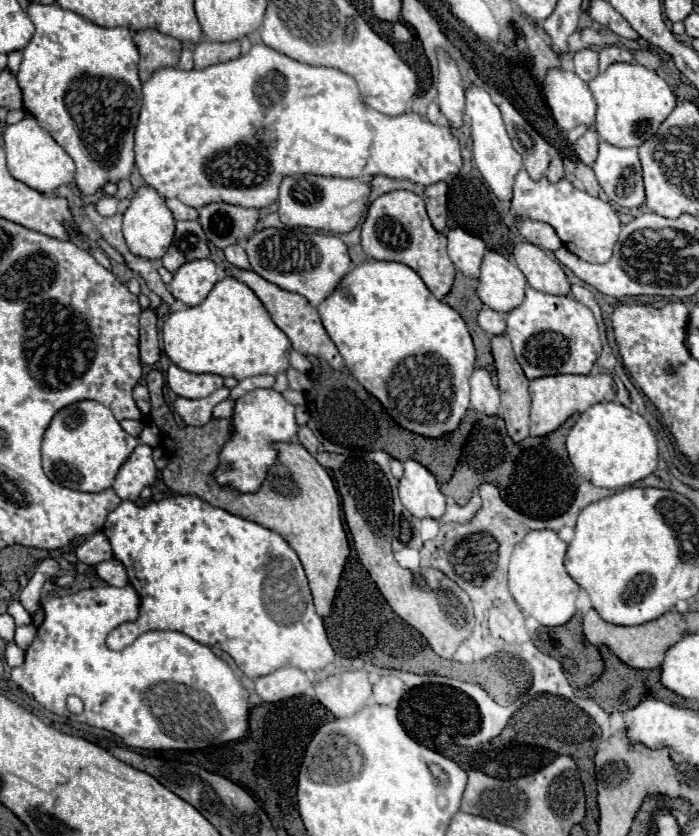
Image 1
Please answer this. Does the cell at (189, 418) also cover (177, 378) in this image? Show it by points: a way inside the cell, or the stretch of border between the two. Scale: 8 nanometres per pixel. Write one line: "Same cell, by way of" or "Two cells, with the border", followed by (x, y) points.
Two cells, with the border (177, 397), (189, 399), (206, 398), (206, 396), (210, 396), (210, 394), (213, 394), (216, 390), (218, 390), (218, 388), (222, 388), (223, 385)

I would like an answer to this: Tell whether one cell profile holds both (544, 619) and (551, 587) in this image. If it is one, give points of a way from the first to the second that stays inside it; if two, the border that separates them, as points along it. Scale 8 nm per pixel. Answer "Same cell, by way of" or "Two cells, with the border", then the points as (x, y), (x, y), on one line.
Same cell, by way of (554, 603)

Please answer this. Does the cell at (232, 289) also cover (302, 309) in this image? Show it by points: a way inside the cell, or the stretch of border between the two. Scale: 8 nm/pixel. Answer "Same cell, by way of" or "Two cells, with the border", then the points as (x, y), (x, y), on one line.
Two cells, with the border (223, 276), (236, 278), (236, 280), (243, 282), (258, 296), (260, 302), (264, 304), (268, 314), (276, 323), (276, 326), (290, 339), (291, 349)

